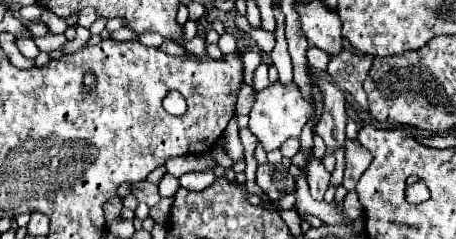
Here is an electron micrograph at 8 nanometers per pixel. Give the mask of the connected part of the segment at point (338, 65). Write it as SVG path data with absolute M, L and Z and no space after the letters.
M343 49L339 55L329 59L329 75L333 83L341 89L351 93L351 97L359 103L363 111L367 111L367 95L363 91L363 81L371 67L371 55L355 55L351 49Z

